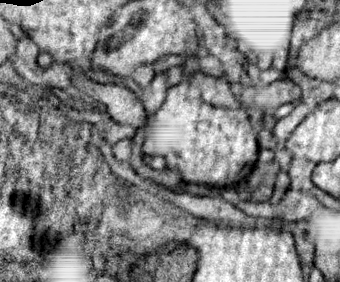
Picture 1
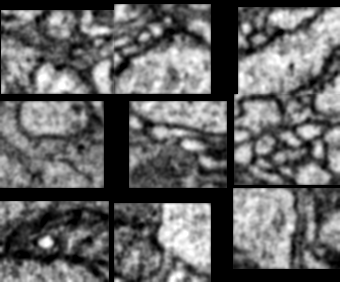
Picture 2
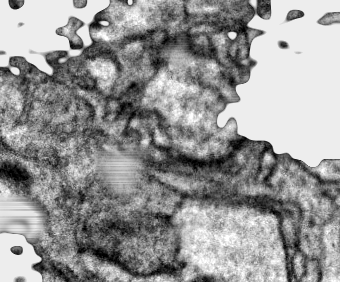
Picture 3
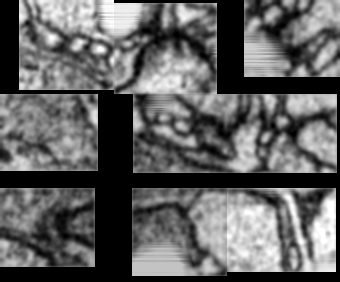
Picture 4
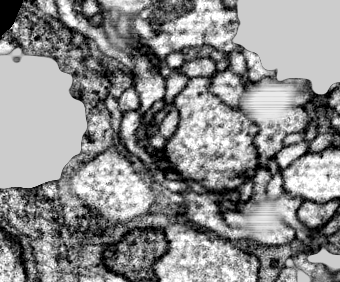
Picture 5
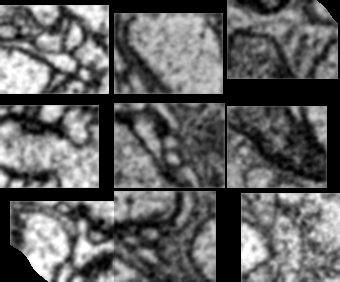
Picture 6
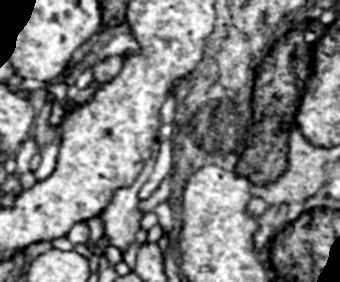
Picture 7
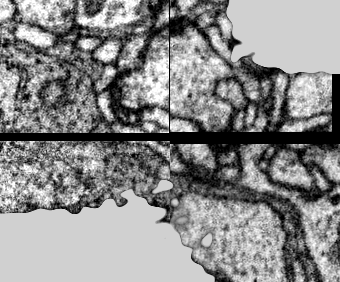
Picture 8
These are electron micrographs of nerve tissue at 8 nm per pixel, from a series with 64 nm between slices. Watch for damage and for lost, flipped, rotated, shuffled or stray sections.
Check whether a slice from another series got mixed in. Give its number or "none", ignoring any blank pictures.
none

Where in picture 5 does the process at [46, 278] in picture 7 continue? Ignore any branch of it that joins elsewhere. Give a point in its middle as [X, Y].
[331, 175]

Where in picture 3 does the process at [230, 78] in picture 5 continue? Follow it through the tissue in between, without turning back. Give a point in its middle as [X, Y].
[213, 75]

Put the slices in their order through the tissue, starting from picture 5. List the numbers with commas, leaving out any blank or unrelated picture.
5, 1, 3, 4, 8, 6, 2, 7

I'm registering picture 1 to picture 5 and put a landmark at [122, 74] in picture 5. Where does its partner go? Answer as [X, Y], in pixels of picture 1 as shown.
[99, 111]

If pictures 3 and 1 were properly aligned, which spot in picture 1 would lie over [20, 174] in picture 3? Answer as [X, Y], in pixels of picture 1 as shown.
[35, 202]

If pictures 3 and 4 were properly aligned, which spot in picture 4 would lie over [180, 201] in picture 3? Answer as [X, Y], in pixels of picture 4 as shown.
[198, 195]

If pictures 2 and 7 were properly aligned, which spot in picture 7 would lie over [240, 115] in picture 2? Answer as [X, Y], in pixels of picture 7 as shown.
[128, 188]

